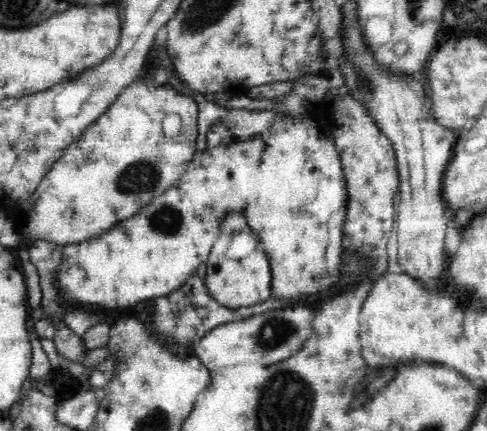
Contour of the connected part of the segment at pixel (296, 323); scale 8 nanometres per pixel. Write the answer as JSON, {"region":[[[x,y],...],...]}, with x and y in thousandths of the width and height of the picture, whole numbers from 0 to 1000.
{"region":[[[608,708],[604,717],[571,717],[571,722],[546,722],[538,731],[522,731],[505,740],[462,749],[435,763],[405,798],[398,800],[398,819],[415,842],[431,856],[452,852],[476,852],[493,845],[575,842],[608,824],[628,787],[643,768],[649,717],[637,717],[624,708]]]}

